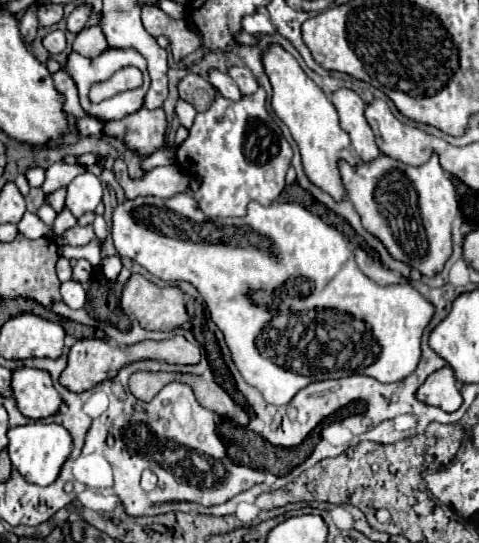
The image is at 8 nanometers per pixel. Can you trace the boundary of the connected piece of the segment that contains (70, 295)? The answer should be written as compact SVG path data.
M65 281L61 285L61 297L63 297L63 303L69 305L71 309L81 309L85 305L85 289L81 283L77 281Z

